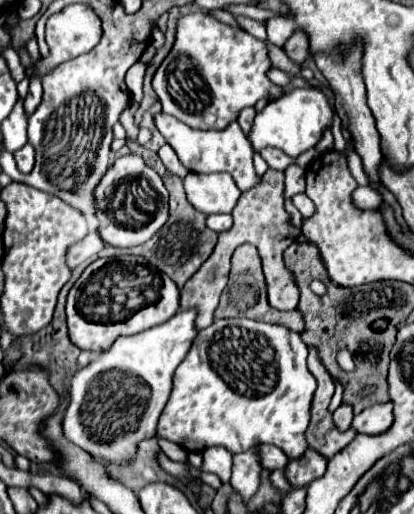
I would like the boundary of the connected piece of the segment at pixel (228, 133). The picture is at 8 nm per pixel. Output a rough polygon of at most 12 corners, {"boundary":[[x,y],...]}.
{"boundary":[[155,113],[157,131],[193,173],[225,171],[241,191],[261,183],[237,121],[195,131]]}

